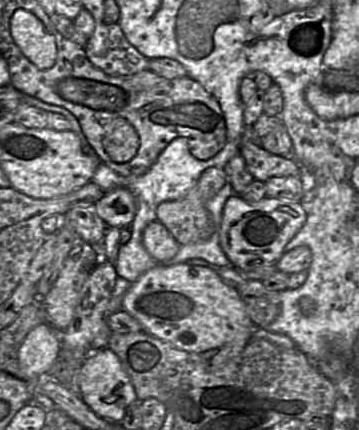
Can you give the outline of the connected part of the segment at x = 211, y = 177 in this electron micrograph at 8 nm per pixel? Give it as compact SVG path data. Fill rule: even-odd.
M208 167L201 174L197 184L183 197L164 201L157 207L157 220L164 224L180 245L203 242L213 234L213 221L206 205L225 185L227 175L224 167Z

